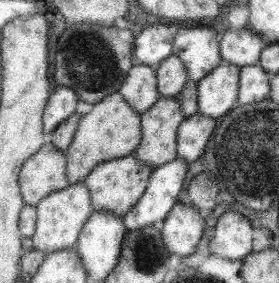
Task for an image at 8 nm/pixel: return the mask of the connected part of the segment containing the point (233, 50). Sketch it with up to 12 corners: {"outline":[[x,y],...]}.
{"outline":[[246,28],[222,35],[221,57],[256,65],[260,37]]}

